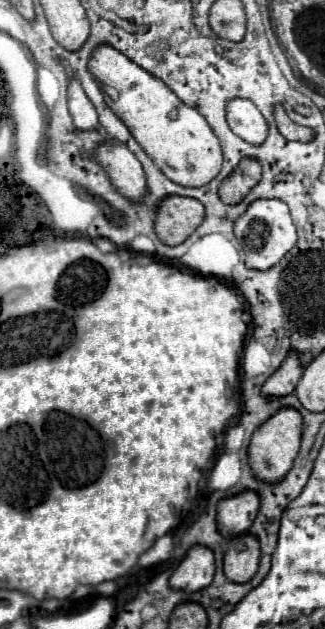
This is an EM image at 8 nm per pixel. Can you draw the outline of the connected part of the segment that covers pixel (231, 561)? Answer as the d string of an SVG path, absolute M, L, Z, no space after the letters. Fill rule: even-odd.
M239 534L229 540L229 548L223 556L223 570L229 582L243 584L253 578L259 566L259 542L251 534Z

